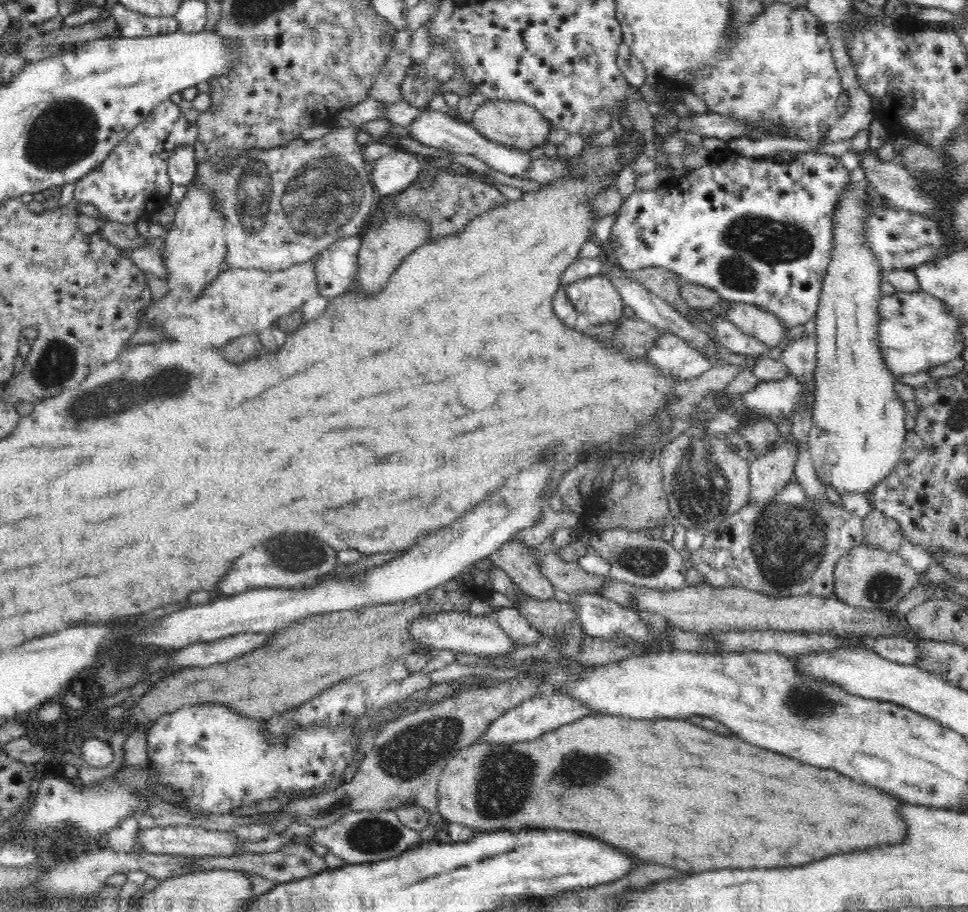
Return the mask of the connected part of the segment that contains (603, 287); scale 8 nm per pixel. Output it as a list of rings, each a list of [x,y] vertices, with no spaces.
[[[594,275],[563,285],[572,305],[591,321],[592,325],[614,322],[622,317],[625,305],[620,293],[604,275]]]

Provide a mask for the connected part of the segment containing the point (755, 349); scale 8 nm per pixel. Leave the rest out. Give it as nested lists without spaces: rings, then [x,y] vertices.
[[[722,314],[713,318],[713,328],[719,342],[731,352],[751,357],[768,355],[770,352],[770,346],[745,333]]]

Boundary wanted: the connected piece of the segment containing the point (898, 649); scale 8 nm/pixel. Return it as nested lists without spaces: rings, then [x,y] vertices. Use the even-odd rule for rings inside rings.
[[[890,636],[876,638],[872,643],[872,651],[875,654],[900,665],[918,665],[923,656],[917,644],[905,637],[898,638],[896,636]]]

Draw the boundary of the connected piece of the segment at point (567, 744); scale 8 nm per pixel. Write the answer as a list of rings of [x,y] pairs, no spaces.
[[[596,715],[586,716],[576,720],[570,724],[560,726],[534,740],[524,742],[514,742],[514,744],[493,744],[493,742],[474,742],[472,745],[463,747],[454,758],[448,761],[448,764],[442,770],[442,774],[439,776],[438,781],[438,806],[437,810],[440,812],[440,816],[448,823],[458,823],[466,825],[472,829],[476,829],[478,833],[492,832],[492,831],[513,831],[522,829],[562,829],[566,831],[578,831],[579,833],[594,834],[596,838],[628,852],[628,854],[636,854],[640,860],[648,860],[647,863],[658,864],[660,866],[672,866],[672,868],[678,868],[682,872],[686,873],[701,873],[704,870],[720,870],[720,868],[780,868],[780,866],[802,866],[802,864],[808,864],[808,862],[814,862],[814,860],[820,860],[828,854],[836,854],[836,852],[844,852],[844,850],[860,850],[863,852],[866,848],[877,847],[880,844],[900,844],[906,840],[908,836],[908,829],[906,829],[906,823],[900,816],[900,806],[904,804],[902,800],[894,798],[894,796],[888,796],[884,792],[878,792],[876,788],[868,786],[868,784],[858,784],[856,780],[848,778],[848,776],[842,776],[838,774],[836,770],[820,770],[816,766],[810,766],[810,764],[804,764],[800,760],[794,760],[794,758],[788,758],[788,756],[782,756],[782,754],[776,754],[772,750],[762,750],[758,746],[752,746],[736,736],[722,736],[722,734],[714,734],[714,732],[708,732],[708,730],[702,730],[694,724],[688,723],[685,719],[653,719],[652,722],[648,720],[632,719],[617,715]]]

